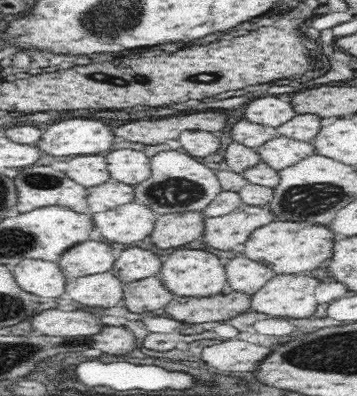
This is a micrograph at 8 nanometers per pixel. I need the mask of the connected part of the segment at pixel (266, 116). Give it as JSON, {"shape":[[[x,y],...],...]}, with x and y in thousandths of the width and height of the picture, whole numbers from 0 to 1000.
{"shape":[[[745,240],[692,270],[689,295],[714,311],[782,321],[838,290],[812,242]]]}

